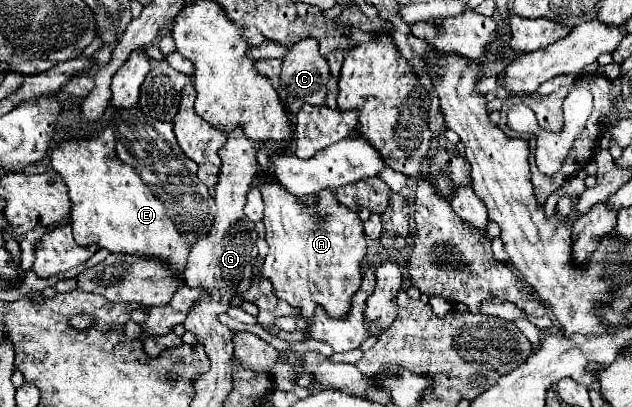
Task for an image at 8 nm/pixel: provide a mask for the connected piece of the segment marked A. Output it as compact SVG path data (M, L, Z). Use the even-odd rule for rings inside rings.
M265 182L263 186L259 186L259 190L263 194L263 204L265 204L265 218L263 218L267 230L265 240L269 242L269 254L263 262L261 272L273 284L275 296L299 308L299 314L309 322L305 334L309 334L311 330L313 312L317 306L323 306L323 310L333 318L345 318L351 308L351 298L355 290L359 290L361 286L361 260L367 252L363 222L359 220L357 212L339 204L331 190L319 192L317 204L299 202L293 194L287 194L287 190L275 182Z

